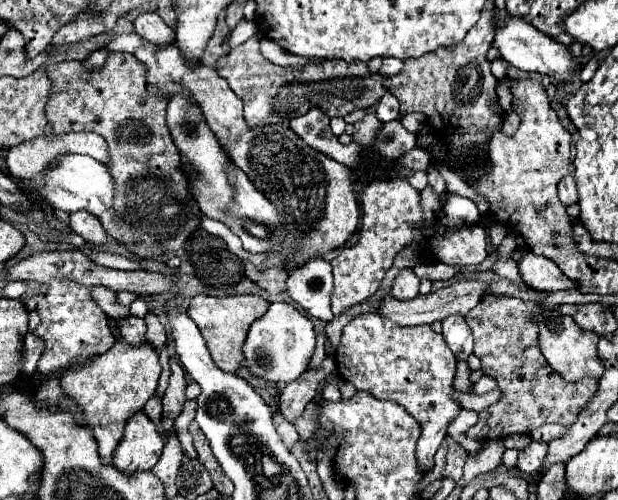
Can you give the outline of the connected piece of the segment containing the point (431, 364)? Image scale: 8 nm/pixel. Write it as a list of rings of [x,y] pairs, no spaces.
[[[359,314],[351,318],[351,322],[343,328],[341,342],[335,352],[335,364],[343,380],[351,382],[357,390],[369,390],[379,400],[391,400],[401,404],[421,426],[421,436],[417,442],[417,460],[423,470],[433,468],[433,456],[447,436],[447,428],[453,422],[453,418],[461,412],[461,404],[455,400],[455,394],[459,394],[453,386],[455,380],[455,366],[457,358],[447,348],[441,334],[435,334],[429,324],[423,326],[397,326],[389,320],[383,320],[379,314]]]

